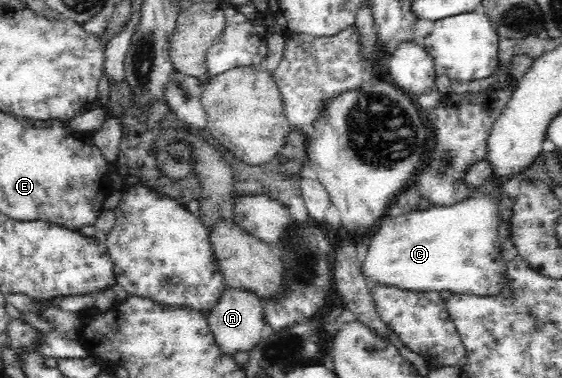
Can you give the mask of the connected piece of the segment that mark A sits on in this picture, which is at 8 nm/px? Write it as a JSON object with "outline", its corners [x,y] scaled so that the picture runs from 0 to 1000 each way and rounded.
{"outline":[[[436,759],[400,762],[390,799],[367,833],[374,881],[381,886],[383,905],[393,918],[397,934],[418,942],[422,931],[443,931],[461,910],[468,862],[473,854],[470,807],[468,788]]]}

